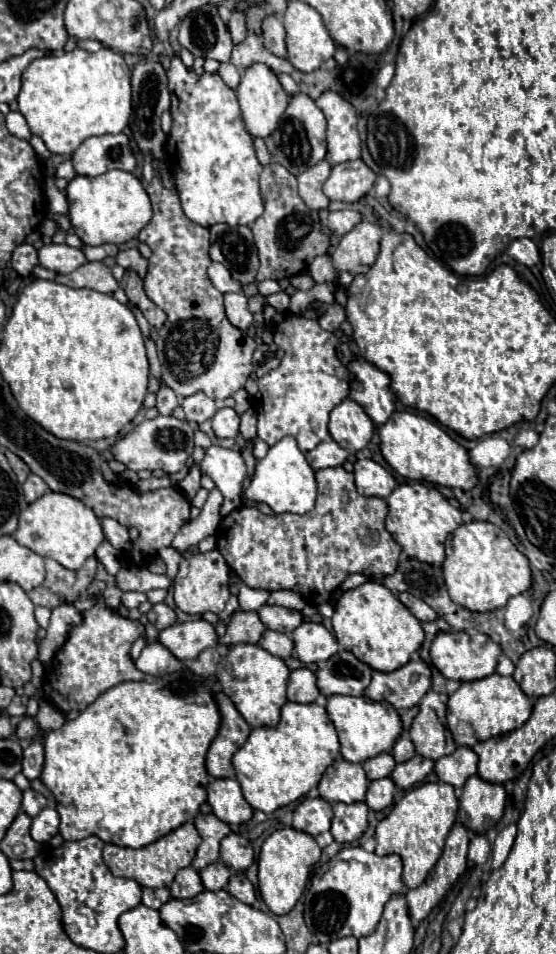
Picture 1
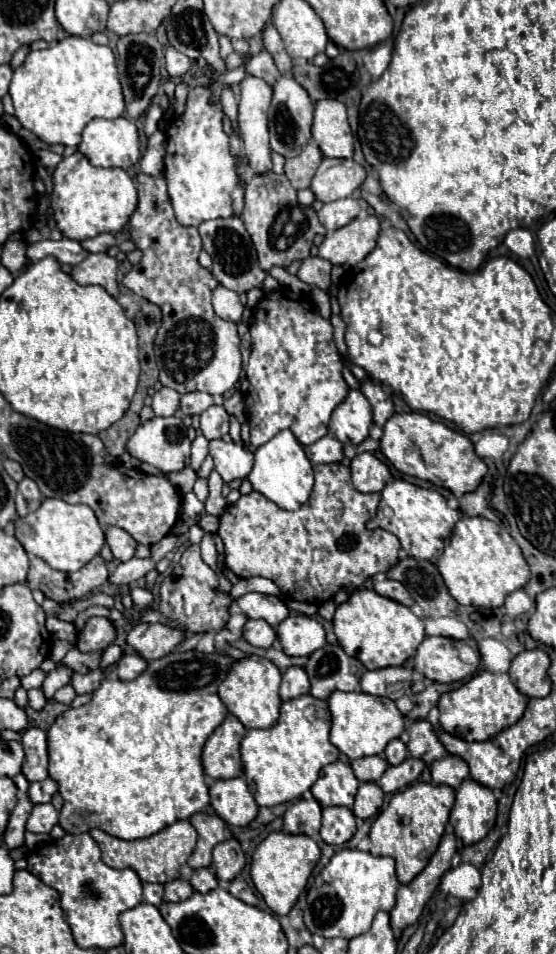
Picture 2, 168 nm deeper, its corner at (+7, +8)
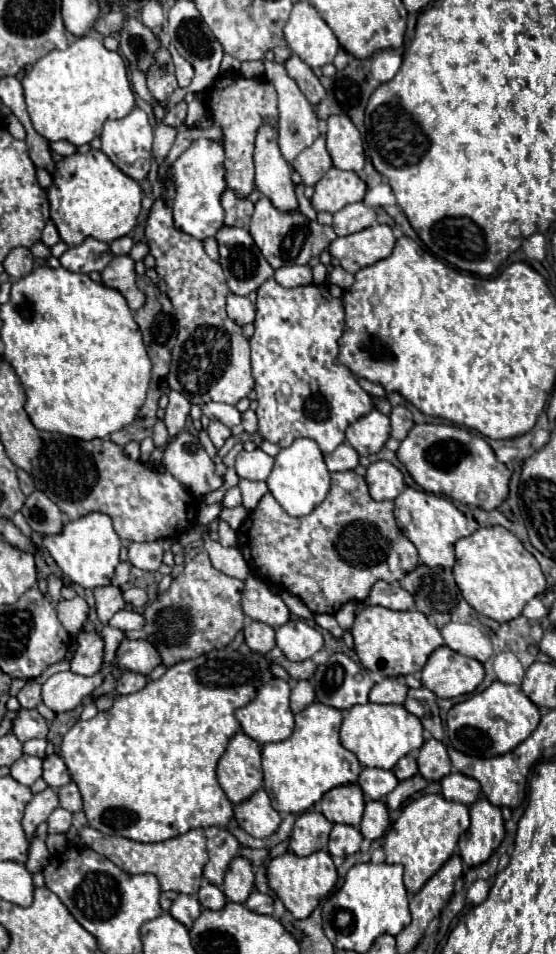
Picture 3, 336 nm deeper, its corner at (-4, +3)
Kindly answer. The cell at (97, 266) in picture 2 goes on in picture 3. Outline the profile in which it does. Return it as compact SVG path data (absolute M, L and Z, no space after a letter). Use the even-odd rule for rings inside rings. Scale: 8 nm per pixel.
M115 256L101 272L101 282L119 290L127 298L131 310L139 310L143 306L145 294L135 284L135 262L129 256Z

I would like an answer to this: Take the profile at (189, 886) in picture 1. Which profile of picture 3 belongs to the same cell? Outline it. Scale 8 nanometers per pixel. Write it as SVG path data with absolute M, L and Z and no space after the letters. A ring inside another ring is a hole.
M179 894L177 900L173 902L169 914L171 914L177 922L181 922L183 926L191 928L191 922L195 922L195 918L199 918L199 914L201 914L201 904L197 902L195 896Z

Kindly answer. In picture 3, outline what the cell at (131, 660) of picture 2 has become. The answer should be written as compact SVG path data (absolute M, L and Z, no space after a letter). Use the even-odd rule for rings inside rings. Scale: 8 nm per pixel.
M123 672L119 682L117 682L117 694L133 694L139 692L147 684L147 676L133 674L133 672Z

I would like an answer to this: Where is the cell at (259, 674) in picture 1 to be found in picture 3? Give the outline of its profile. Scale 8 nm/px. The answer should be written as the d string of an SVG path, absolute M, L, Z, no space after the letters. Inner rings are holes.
M273 678L271 682L259 686L255 700L251 700L247 706L239 708L235 712L243 734L253 738L257 744L267 744L267 742L281 742L291 736L293 732L293 712L289 708L289 684L281 678Z

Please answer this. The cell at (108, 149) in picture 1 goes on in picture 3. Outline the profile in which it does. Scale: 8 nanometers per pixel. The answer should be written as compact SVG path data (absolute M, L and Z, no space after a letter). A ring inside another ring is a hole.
M133 108L131 114L127 114L121 120L107 120L101 132L101 150L121 172L125 172L137 182L141 182L151 170L151 162L153 162L151 144L153 144L153 128L147 120L147 114L141 108Z

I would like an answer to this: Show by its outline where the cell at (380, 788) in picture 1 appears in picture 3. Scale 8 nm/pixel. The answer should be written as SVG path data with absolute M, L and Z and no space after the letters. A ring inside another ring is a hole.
M367 800L359 832L367 840L377 840L377 838L381 838L385 834L387 826L389 826L389 810L387 810L387 806L383 802Z

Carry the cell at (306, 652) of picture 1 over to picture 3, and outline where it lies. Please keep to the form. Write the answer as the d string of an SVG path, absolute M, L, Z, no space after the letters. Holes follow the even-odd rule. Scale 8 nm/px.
M289 620L287 624L279 626L275 630L275 642L293 662L307 660L323 648L323 636L303 620Z

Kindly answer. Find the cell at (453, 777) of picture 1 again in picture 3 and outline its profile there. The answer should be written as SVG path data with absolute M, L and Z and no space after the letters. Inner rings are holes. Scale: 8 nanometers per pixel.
M451 772L449 776L445 776L441 780L441 786L443 786L443 796L445 800L451 800L451 802L461 802L465 806L471 806L473 802L479 800L481 796L481 788L479 788L479 782L469 778L469 776L463 776L459 772Z

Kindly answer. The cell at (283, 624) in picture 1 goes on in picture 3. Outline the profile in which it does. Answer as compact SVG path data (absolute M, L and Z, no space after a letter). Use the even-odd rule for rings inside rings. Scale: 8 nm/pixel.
M249 574L245 580L241 608L251 620L265 622L273 628L283 626L291 616L281 596L273 594L261 578L255 578L255 574Z

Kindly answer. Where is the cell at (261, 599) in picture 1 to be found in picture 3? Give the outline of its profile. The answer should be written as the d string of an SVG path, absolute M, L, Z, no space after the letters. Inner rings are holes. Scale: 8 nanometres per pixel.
M119 610L111 620L109 626L119 628L121 632L129 632L129 630L137 630L143 626L143 616L139 612L127 612L127 610Z

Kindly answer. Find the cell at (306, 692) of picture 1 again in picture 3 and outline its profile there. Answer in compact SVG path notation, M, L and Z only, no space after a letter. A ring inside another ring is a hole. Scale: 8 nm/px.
M307 680L295 682L295 686L291 690L291 710L297 714L297 712L305 710L313 702L315 702L315 690L313 690L313 686Z

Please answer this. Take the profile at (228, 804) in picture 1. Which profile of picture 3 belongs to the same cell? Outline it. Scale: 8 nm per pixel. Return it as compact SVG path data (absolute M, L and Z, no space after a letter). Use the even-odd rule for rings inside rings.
M263 788L257 790L249 800L235 806L235 820L255 838L269 838L281 824L281 816L273 810Z

